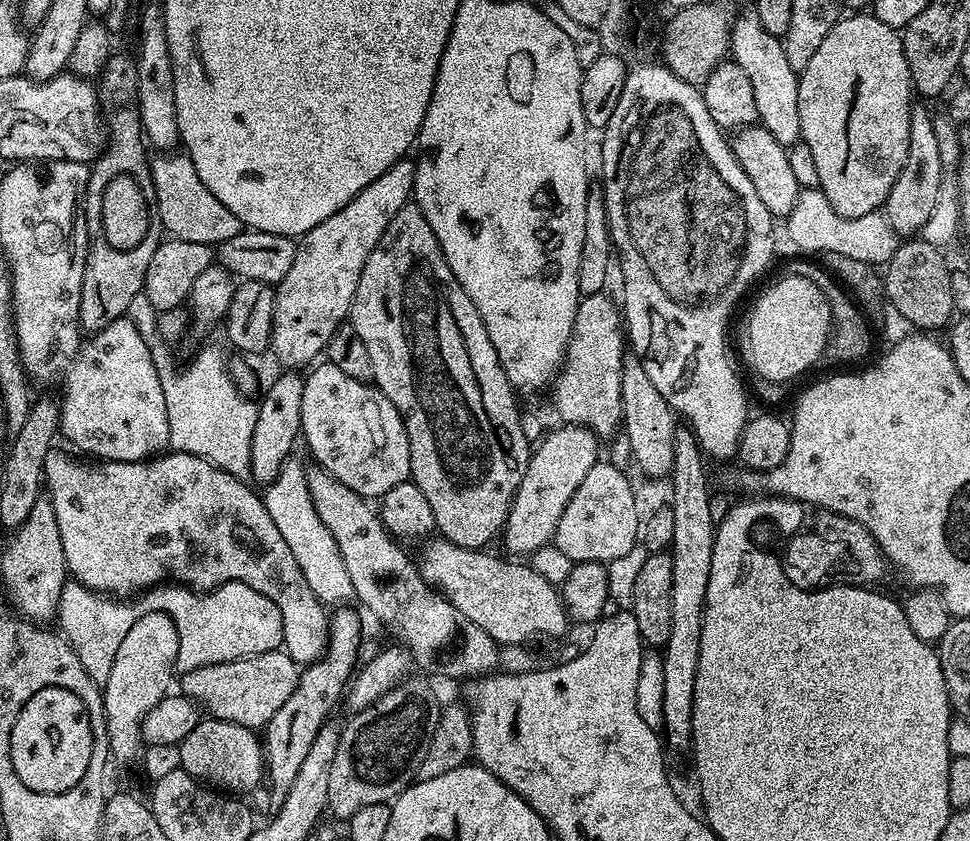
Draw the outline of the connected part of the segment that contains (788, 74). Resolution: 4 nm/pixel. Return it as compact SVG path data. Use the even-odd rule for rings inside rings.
M748 10L745 16L737 15L732 21L731 59L750 78L754 90L754 103L758 106L759 127L770 130L774 138L785 146L791 146L800 140L800 119L798 118L798 73L792 69L786 58L781 37L762 30L755 11Z

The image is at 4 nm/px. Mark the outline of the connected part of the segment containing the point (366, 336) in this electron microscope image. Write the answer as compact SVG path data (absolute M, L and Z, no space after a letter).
M415 203L405 204L402 210L398 210L398 214L394 214L390 226L386 226L386 234L382 234L378 246L374 246L370 258L366 258L366 266L362 266L362 278L358 278L358 290L354 294L350 327L370 354L370 363L373 367L372 380L375 387L379 388L382 394L386 394L390 402L394 402L394 406L404 420L410 442L410 466L412 467L410 480L418 486L418 490L422 490L422 494L426 494L426 502L430 502L430 510L434 510L436 532L443 539L463 548L480 550L488 546L495 536L497 539L501 535L503 526L508 521L512 499L518 486L522 486L522 478L526 474L530 442L522 432L520 421L522 408L516 405L517 393L506 378L506 370L502 370L502 362L498 362L498 354L490 342L490 334L486 334L486 326L478 310L474 310L474 302L470 302L470 294L466 294L458 278L454 278L454 270L450 270L446 262L446 254L442 254L442 246L438 246L438 238L434 238L434 230L430 230L430 222L426 222L422 210L416 207Z

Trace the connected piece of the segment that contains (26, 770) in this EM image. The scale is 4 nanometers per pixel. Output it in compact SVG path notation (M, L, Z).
M43 687L32 695L10 734L11 765L18 778L35 793L64 793L80 784L90 756L96 756L96 732L90 732L88 716L78 696L61 687Z

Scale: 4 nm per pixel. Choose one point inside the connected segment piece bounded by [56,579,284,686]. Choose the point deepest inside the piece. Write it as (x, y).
(231, 621)

